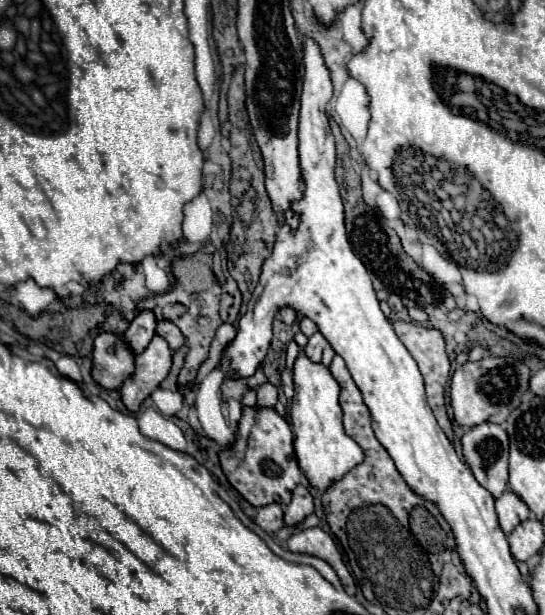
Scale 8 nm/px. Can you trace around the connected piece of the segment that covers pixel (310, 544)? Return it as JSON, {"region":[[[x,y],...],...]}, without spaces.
{"region":[[[321,527],[303,529],[295,535],[291,535],[287,539],[287,545],[289,545],[289,551],[293,551],[293,553],[307,553],[307,555],[313,555],[313,557],[319,557],[319,559],[327,561],[335,569],[335,573],[339,575],[339,579],[341,579],[343,587],[347,589],[347,593],[355,595],[355,581],[349,575],[347,567],[345,567],[345,563],[339,555],[339,549],[337,549],[335,541]]]}

